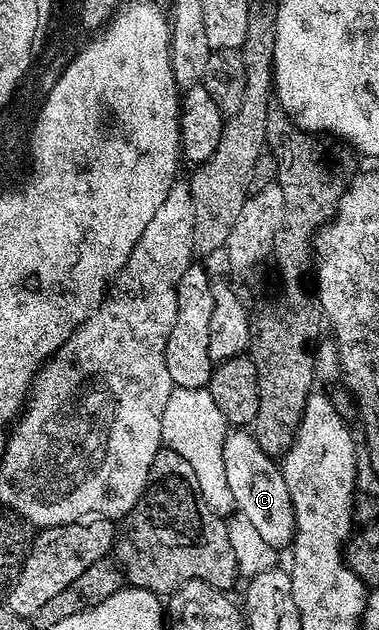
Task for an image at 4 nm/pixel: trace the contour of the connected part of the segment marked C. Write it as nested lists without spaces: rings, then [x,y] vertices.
[[[233,429],[226,434],[224,439],[223,467],[238,514],[245,516],[247,521],[251,522],[251,525],[258,530],[259,537],[262,537],[267,545],[271,545],[273,550],[281,551],[283,547],[288,548],[293,540],[294,509],[291,505],[287,483],[283,480],[280,466],[276,460],[259,448],[259,443],[255,441],[250,432],[243,429]]]

